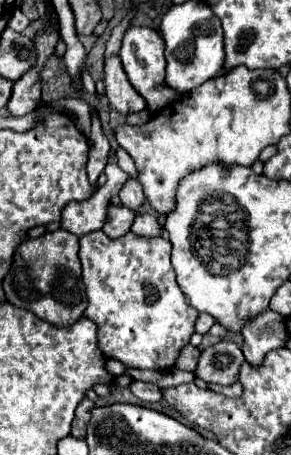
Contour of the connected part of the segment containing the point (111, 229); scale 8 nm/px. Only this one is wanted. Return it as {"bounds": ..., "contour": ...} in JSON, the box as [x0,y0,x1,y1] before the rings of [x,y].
{"bounds":[102,206,136,238],"contour":[[[110,206],[108,220],[106,220],[102,232],[108,234],[110,238],[120,238],[126,232],[130,232],[130,226],[134,222],[134,216],[136,216],[136,212],[128,210],[126,206]]]}

